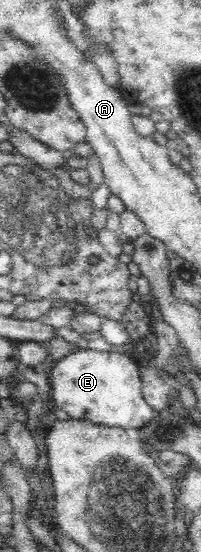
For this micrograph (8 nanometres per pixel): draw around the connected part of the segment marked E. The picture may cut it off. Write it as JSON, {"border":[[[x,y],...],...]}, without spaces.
{"border":[[[74,349],[69,355],[56,362],[49,376],[51,400],[55,407],[62,408],[71,418],[84,418],[97,424],[111,427],[141,428],[153,418],[153,407],[142,395],[140,363],[131,359],[127,353],[116,353],[107,350]]]}

